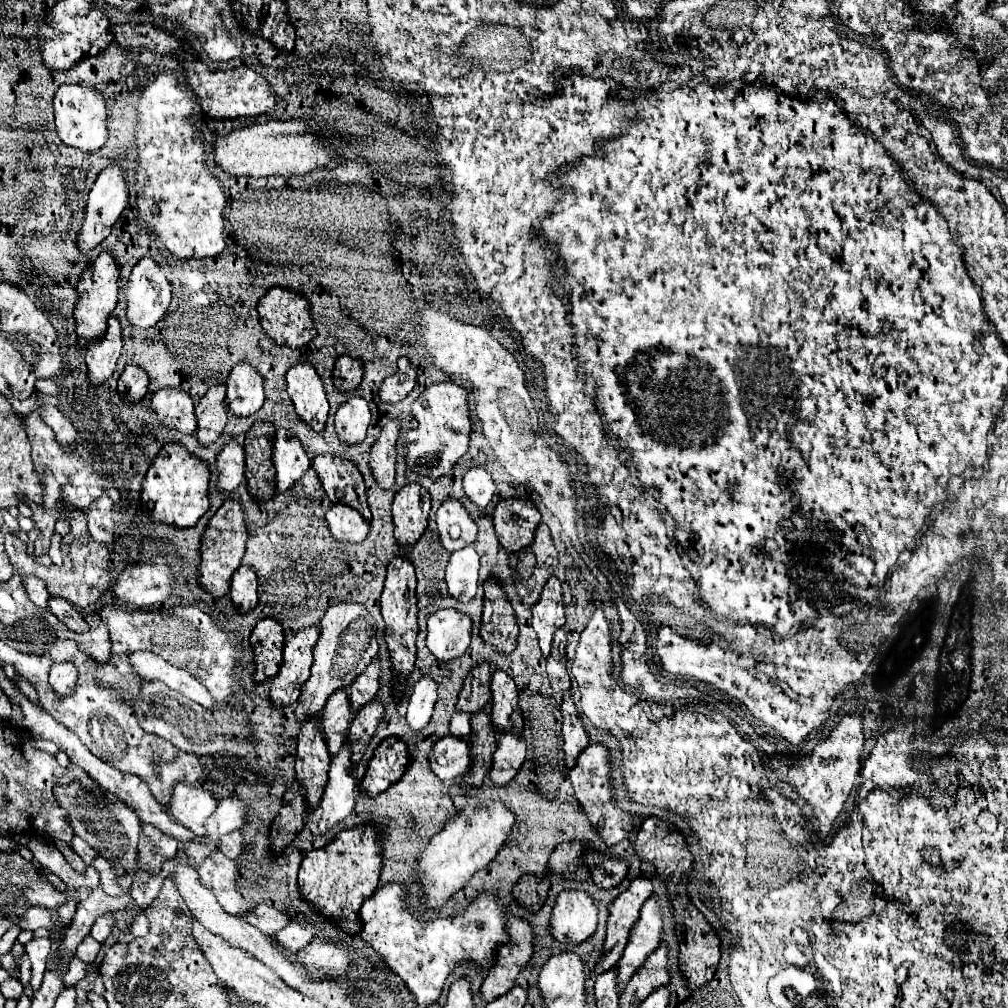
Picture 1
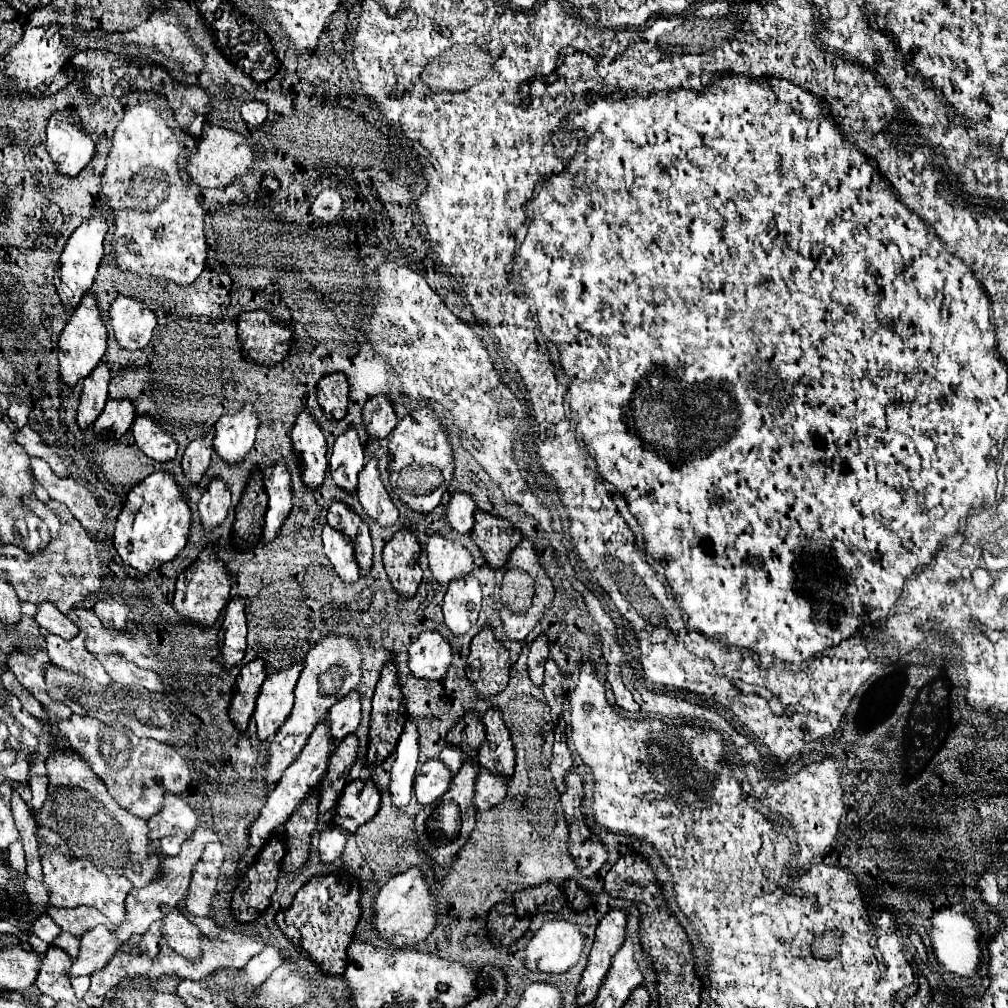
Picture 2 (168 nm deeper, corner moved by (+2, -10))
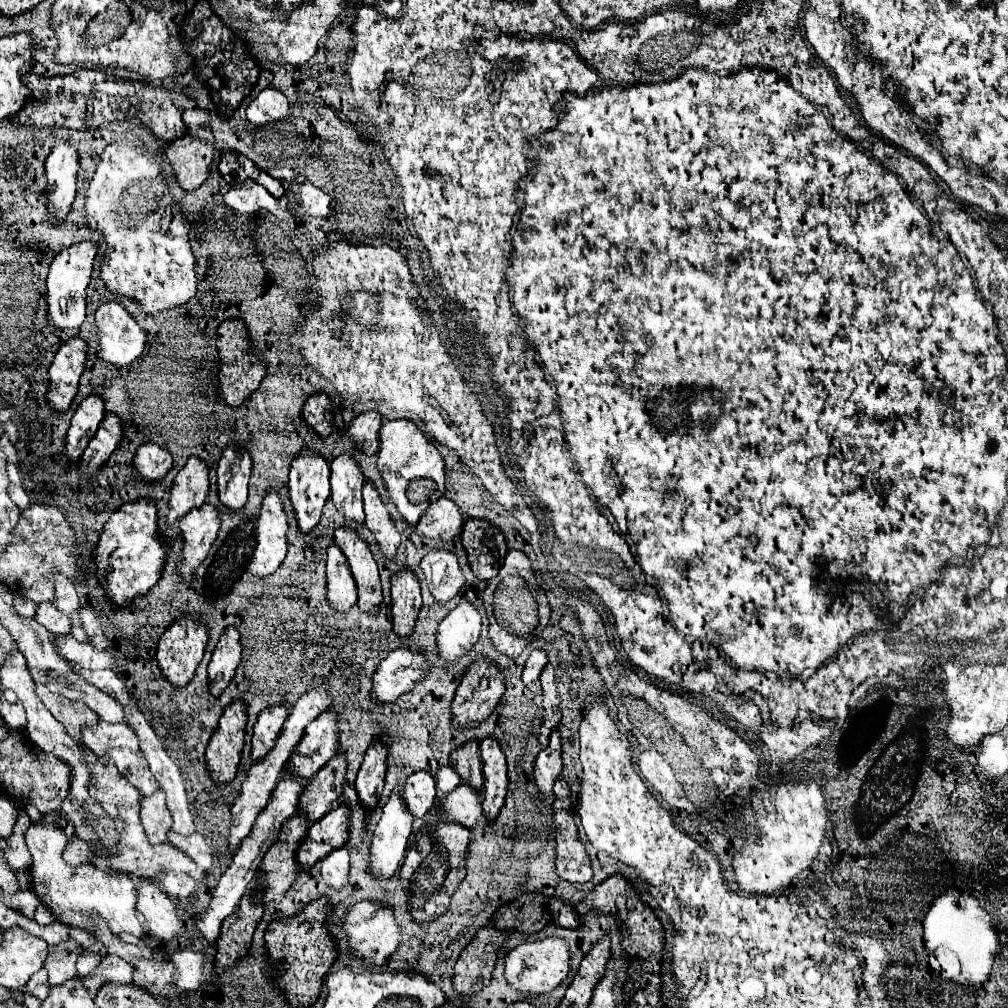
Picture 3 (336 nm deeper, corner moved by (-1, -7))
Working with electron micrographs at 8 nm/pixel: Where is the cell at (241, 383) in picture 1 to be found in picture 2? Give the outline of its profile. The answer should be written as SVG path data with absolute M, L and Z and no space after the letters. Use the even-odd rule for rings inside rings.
M243 403L239 409L235 409L233 415L223 415L217 423L215 423L215 439L213 439L213 447L219 453L219 457L227 463L239 463L247 451L253 447L255 443L255 433L259 427L259 419L255 413L255 407L251 403Z

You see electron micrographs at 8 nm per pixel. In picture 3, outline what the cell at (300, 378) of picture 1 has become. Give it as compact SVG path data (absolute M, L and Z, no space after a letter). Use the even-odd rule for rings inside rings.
M300 450L290 468L288 494L300 534L310 534L318 526L322 508L330 496L328 462L312 450Z

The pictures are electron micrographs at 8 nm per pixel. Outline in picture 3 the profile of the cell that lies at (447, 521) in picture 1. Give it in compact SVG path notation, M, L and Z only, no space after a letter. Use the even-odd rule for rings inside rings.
M448 550L428 552L422 558L420 568L438 604L446 604L448 600L452 600L458 594L458 590L464 586L464 576L460 572L458 560Z

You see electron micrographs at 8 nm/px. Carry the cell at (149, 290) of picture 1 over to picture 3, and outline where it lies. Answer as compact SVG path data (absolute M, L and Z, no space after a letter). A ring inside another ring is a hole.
M106 302L96 310L94 318L100 344L100 352L96 356L100 360L120 368L128 366L142 354L146 330L138 326L124 306L118 302Z

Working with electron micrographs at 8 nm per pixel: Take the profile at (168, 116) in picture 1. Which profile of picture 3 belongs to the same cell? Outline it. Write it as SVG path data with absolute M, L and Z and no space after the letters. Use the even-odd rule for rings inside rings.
M118 140L110 146L106 146L104 154L102 154L102 160L96 168L96 174L94 178L90 180L88 184L88 192L86 192L86 220L88 220L88 228L92 232L98 232L104 236L104 244L106 244L106 250L104 250L104 256L102 256L102 266L100 266L100 278L104 282L104 286L112 292L112 294L118 294L118 296L126 296L134 302L140 304L142 312L146 314L156 314L156 312L162 312L162 310L170 310L170 308L176 308L180 304L186 304L190 298L194 298L196 294L196 258L194 258L194 252L192 252L192 246L190 246L190 240L188 240L188 226L178 210L178 206L174 204L168 188L164 186L166 180L164 176L160 174L160 166L156 162L154 156L146 156L138 146L134 146L130 140Z

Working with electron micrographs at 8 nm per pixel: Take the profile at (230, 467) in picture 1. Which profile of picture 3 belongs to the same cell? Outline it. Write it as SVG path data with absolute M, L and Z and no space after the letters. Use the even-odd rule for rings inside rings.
M204 504L204 508L196 508L194 512L182 518L180 534L182 534L184 546L180 556L182 558L180 568L176 570L176 574L184 580L184 584L192 582L194 570L208 556L208 550L216 540L218 526L220 526L218 512L210 504Z

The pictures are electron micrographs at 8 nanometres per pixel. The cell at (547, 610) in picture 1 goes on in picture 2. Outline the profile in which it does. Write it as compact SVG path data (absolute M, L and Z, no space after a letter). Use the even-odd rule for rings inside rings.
M541 633L533 643L531 643L531 651L529 651L529 675L537 685L543 685L543 665L549 657L549 639L545 633Z

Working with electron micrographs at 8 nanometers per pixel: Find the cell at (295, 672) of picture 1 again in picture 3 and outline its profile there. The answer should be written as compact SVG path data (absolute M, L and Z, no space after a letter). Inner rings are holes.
M282 706L268 708L258 716L258 722L254 724L254 736L252 736L252 762L262 760L274 748L282 724L286 722L286 716L288 710Z

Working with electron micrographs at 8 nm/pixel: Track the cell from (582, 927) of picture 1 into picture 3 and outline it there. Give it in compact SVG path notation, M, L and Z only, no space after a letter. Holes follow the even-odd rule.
M546 938L534 944L522 944L510 950L504 960L504 978L510 984L510 988L532 996L552 992L556 986L562 984L568 970L570 970L570 954L564 940L558 938Z

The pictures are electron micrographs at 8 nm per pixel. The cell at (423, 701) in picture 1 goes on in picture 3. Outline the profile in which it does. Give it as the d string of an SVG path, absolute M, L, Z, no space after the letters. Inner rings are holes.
M396 786L394 794L384 806L384 814L376 824L370 844L370 874L378 880L388 880L396 874L408 848L410 822L414 818L406 812L406 808L402 808L398 788L400 786Z

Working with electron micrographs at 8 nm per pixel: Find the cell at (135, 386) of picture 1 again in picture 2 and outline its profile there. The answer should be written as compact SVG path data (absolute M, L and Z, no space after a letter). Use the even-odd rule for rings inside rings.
M109 399L99 419L93 423L95 433L107 433L111 437L121 437L135 419L135 405L131 399Z

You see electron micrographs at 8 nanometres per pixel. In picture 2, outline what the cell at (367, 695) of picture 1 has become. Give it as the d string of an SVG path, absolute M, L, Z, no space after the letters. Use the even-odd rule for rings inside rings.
M351 691L349 695L345 695L327 713L329 731L331 731L335 741L341 741L345 735L353 733L359 727L359 721L361 721L361 697L359 697L359 691Z

